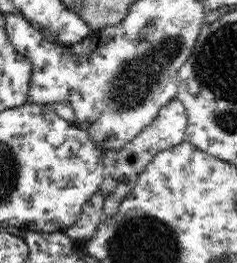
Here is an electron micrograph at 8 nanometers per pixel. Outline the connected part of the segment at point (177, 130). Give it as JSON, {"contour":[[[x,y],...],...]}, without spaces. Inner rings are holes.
{"contour":[[[174,97],[165,106],[161,107],[155,120],[147,128],[144,128],[131,142],[128,142],[124,148],[104,151],[102,162],[104,163],[106,173],[117,181],[117,187],[105,197],[102,211],[105,217],[111,218],[117,214],[120,204],[125,200],[128,192],[135,187],[137,178],[145,171],[149,162],[152,162],[158,153],[172,149],[186,141],[187,125],[186,108]]]}

